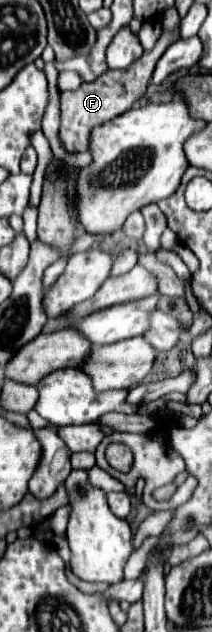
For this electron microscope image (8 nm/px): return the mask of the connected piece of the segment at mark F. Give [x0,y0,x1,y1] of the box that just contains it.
[59,31,179,153]

